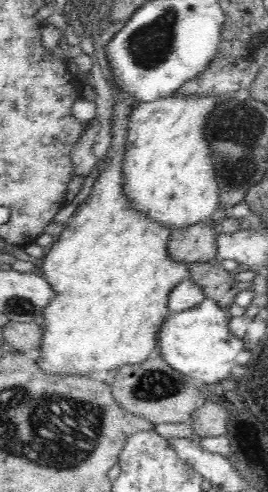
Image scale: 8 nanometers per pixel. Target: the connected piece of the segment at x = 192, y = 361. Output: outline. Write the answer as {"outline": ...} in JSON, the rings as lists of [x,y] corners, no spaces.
{"outline":[[[207,298],[191,309],[169,312],[158,331],[156,354],[160,354],[175,371],[192,376],[200,384],[227,379],[239,373],[235,357],[248,348],[244,338],[232,334],[228,326],[230,317],[227,308],[223,309],[214,299]]]}

